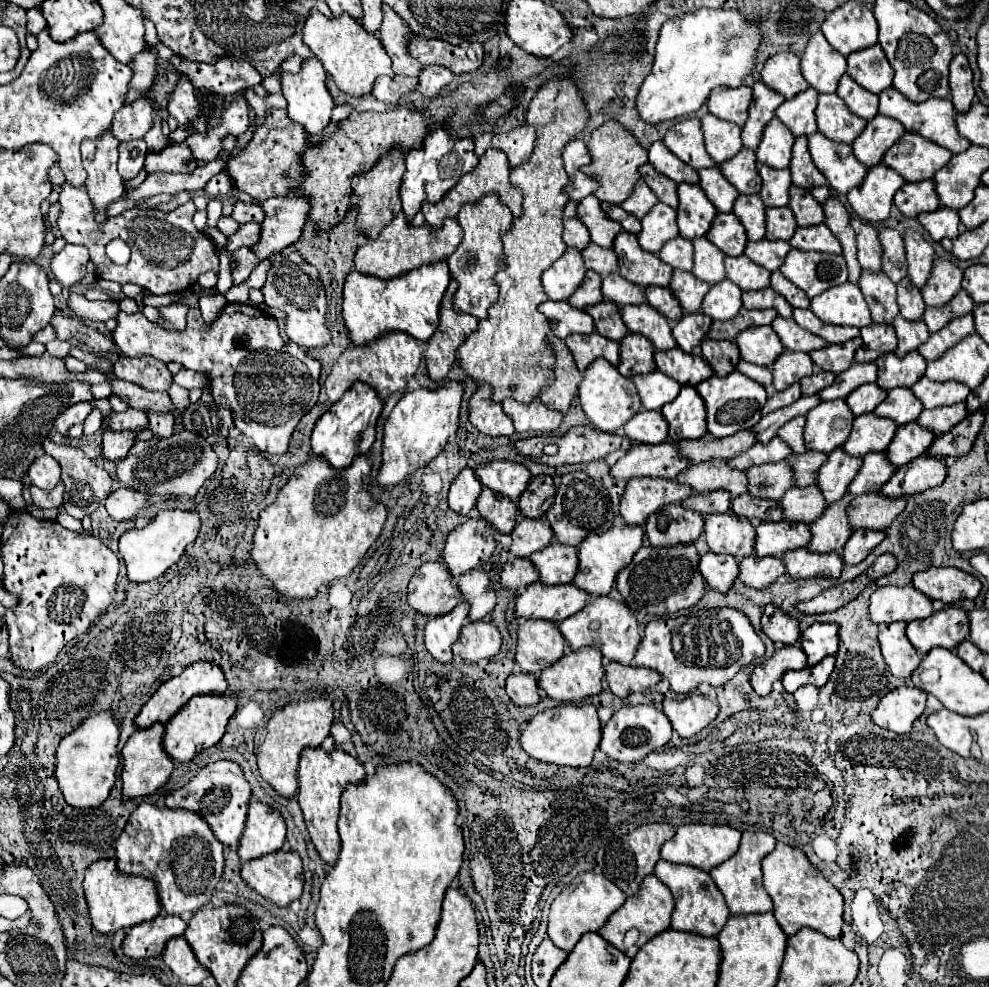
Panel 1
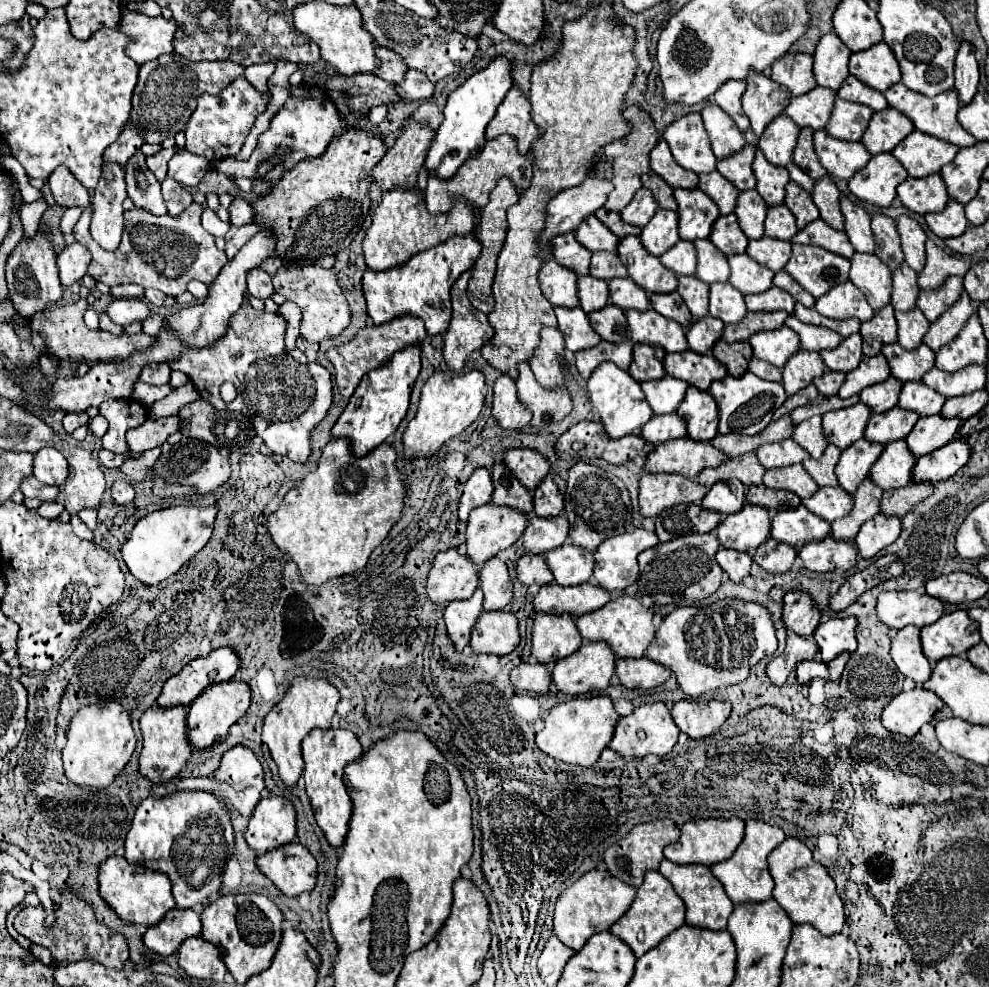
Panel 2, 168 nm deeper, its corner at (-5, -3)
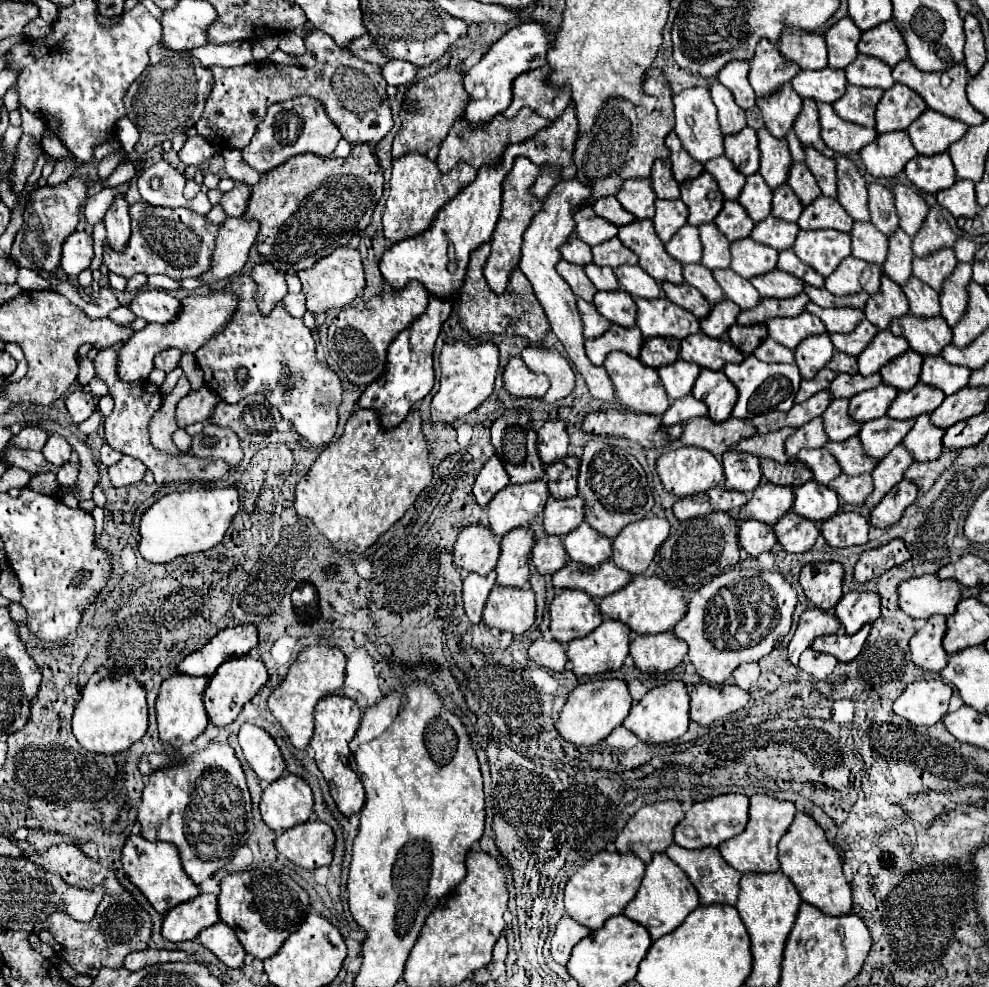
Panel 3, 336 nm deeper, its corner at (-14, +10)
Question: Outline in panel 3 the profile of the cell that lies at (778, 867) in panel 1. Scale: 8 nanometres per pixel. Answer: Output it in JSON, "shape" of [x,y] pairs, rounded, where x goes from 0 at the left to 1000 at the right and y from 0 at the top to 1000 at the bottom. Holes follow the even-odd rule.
{"shape":[[[807,823],[797,843],[789,849],[787,861],[789,861],[787,871],[791,883],[801,892],[813,914],[825,918],[837,928],[853,928],[861,924],[861,906],[859,906],[859,896],[853,890],[851,871],[845,859],[835,851],[833,841],[825,835],[823,829]]]}

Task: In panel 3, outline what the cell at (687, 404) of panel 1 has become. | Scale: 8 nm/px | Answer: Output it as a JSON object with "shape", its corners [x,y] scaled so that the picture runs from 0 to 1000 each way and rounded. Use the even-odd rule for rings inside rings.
{"shape":[[[710,375],[700,393],[700,401],[716,411],[716,424],[720,428],[732,428],[738,424],[738,417],[742,413],[744,393],[732,381],[732,377]]]}

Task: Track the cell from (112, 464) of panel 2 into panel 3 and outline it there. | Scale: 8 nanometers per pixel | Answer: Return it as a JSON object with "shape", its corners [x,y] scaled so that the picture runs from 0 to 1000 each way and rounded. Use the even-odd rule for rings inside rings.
{"shape":[[[105,450],[105,452],[101,454],[101,468],[103,468],[103,470],[107,470],[107,472],[117,470],[123,462],[125,462],[125,460],[123,460],[121,456],[115,456],[111,450]]]}

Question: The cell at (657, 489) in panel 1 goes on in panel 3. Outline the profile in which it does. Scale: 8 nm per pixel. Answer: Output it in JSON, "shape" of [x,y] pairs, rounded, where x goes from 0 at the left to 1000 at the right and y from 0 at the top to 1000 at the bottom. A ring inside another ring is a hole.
{"shape":[[[688,452],[665,464],[663,476],[673,498],[681,503],[698,503],[714,498],[730,488],[730,470],[710,454]]]}

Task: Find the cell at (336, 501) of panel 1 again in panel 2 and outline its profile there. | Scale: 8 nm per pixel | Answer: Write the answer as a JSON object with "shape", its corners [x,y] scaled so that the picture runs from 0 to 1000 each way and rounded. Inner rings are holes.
{"shape":[[[341,443],[329,451],[321,475],[314,477],[300,493],[296,493],[288,502],[282,516],[272,522],[270,532],[280,554],[292,560],[302,572],[306,589],[310,589],[312,593],[327,593],[335,585],[353,583],[365,579],[371,572],[375,558],[391,544],[395,534],[405,526],[405,520],[410,516],[410,495],[412,493],[401,473],[401,457],[397,451],[387,449],[369,463],[359,463],[355,459],[353,447]]]}

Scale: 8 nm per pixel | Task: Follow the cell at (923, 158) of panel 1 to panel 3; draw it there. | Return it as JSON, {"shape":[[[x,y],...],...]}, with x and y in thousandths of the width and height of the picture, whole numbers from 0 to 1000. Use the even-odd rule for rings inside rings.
{"shape":[[[936,111],[930,120],[918,128],[920,142],[928,156],[932,158],[944,158],[959,152],[961,146],[969,144],[977,136],[979,128],[971,122],[954,120],[952,116],[944,111]]]}

